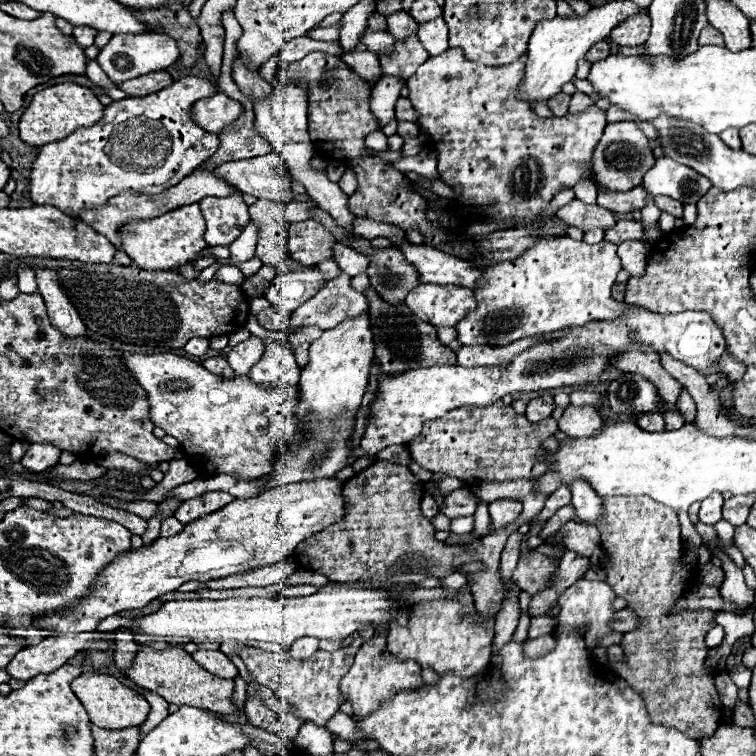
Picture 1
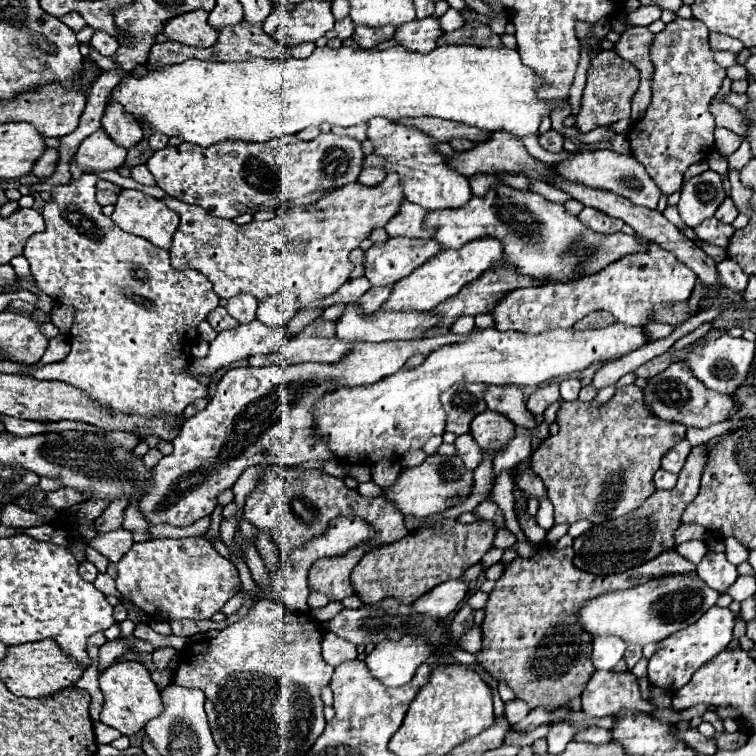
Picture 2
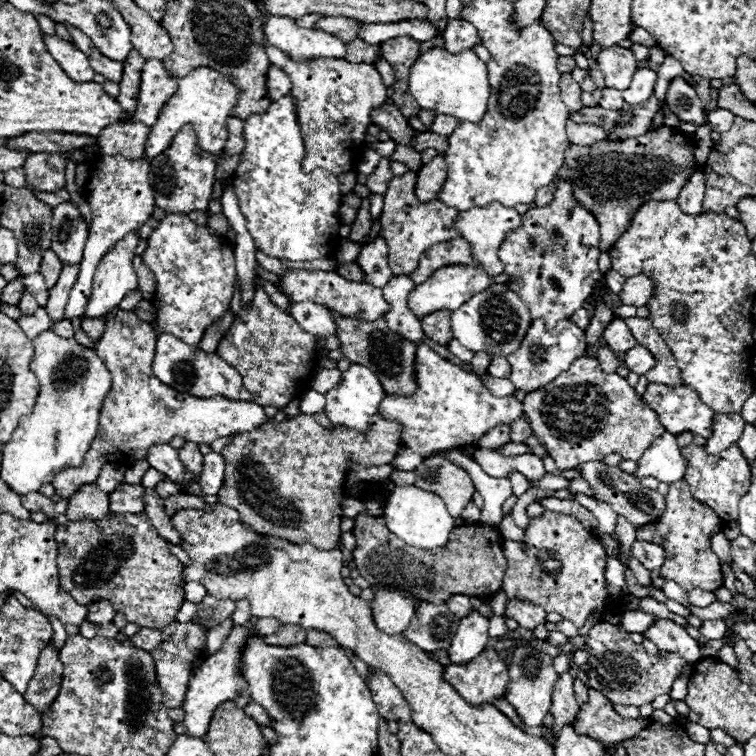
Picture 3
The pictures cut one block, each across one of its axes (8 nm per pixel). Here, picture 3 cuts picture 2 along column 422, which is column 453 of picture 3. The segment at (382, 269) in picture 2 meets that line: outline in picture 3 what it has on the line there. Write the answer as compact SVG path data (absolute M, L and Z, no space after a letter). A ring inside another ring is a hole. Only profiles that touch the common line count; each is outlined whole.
M456 238L452 242L440 242L440 246L430 246L424 250L424 256L418 262L418 268L410 274L414 284L426 282L438 268L448 264L470 264L470 244L464 238Z

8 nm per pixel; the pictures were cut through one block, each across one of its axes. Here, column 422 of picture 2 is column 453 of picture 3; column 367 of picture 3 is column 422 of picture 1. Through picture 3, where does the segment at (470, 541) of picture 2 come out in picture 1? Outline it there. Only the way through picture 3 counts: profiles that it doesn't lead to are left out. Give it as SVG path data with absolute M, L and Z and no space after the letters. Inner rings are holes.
M378 460L360 474L344 482L344 516L336 524L320 530L312 538L300 542L294 552L294 560L306 568L324 574L332 582L374 582L378 586L386 584L414 584L424 578L444 578L454 572L456 566L470 560L482 560L486 570L480 574L466 574L472 582L476 608L482 616L494 618L500 610L504 598L504 586L498 576L500 554L512 532L516 532L524 522L534 520L544 508L544 494L534 494L535 479L519 479L509 482L484 482L475 495L490 503L506 498L520 500L524 504L522 514L516 522L502 528L498 534L488 534L468 546L446 546L434 538L434 526L420 512L420 500L424 498L424 484L406 468L394 462Z

